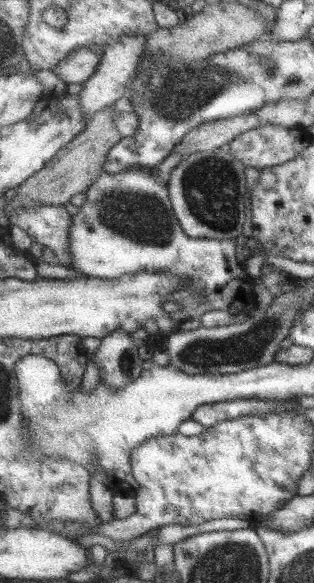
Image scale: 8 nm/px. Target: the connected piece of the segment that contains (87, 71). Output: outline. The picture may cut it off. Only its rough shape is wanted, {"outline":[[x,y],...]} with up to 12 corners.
{"outline":[[83,47],[56,65],[67,84],[85,84],[103,61]]}

